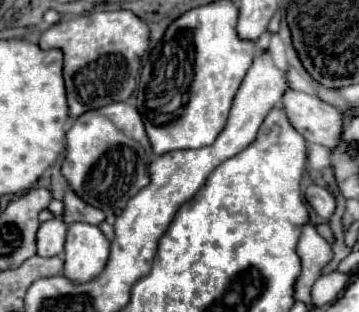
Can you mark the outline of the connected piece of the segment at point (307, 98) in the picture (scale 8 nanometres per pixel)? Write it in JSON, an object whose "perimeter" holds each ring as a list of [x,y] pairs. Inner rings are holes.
{"perimeter":[[[287,88],[283,98],[283,110],[293,128],[307,140],[325,148],[335,148],[343,130],[343,116],[337,108],[325,104],[317,96]]]}

